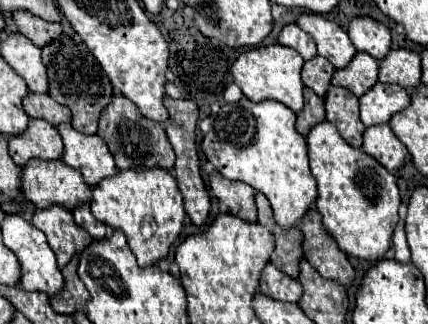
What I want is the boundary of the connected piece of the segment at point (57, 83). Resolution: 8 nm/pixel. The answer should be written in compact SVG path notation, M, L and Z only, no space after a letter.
M60 39L42 49L44 65L48 67L48 79L50 79L50 97L68 107L72 111L72 127L84 135L96 135L98 131L98 119L100 111L108 107L114 87L94 55L88 51L88 47L78 39Z

